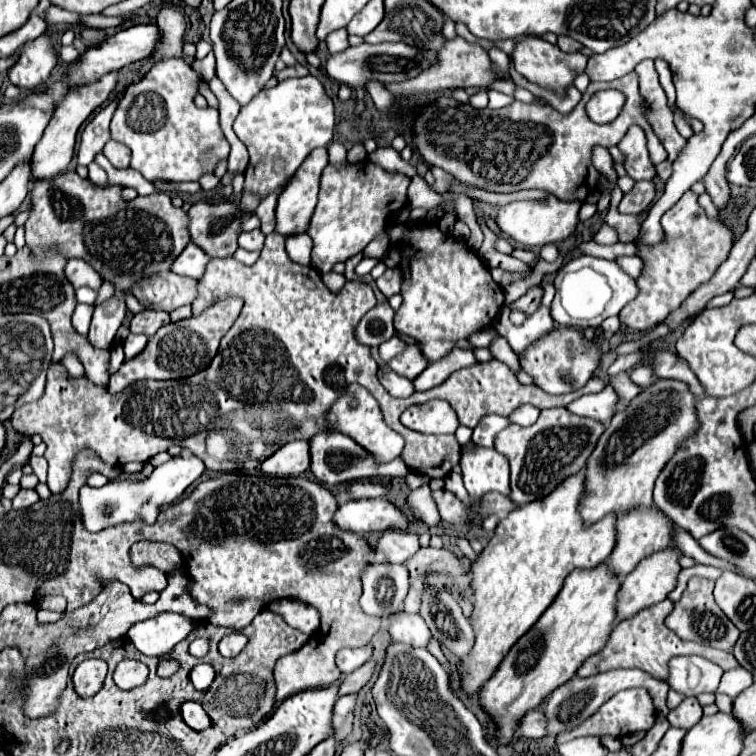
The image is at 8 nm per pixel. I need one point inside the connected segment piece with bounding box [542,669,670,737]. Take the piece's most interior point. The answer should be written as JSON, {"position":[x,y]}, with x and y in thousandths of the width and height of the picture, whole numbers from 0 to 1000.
{"position":[754,933]}

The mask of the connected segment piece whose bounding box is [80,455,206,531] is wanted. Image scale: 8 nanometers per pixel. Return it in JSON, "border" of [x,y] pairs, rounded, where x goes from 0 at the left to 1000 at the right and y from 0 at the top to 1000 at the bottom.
{"border":[[[228,604],[217,615],[206,618],[201,628],[190,636],[143,636],[138,644],[119,644],[111,642],[106,647],[106,673],[108,673],[108,689],[111,697],[119,702],[135,702],[140,697],[156,694],[161,689],[193,689],[204,692],[206,687],[198,687],[198,676],[209,676],[214,671],[228,668],[241,652],[270,626],[270,612],[262,604]]]}

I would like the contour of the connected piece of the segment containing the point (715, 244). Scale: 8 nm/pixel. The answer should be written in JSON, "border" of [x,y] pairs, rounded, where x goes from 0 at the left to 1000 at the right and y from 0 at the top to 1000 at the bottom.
{"border":[[[915,250],[907,253],[894,271],[876,284],[876,300],[884,313],[881,321],[844,327],[844,340],[852,343],[852,358],[841,369],[847,390],[817,417],[820,425],[839,438],[854,438],[876,427],[918,382],[942,369],[968,329],[968,306],[955,292],[942,292],[934,287],[923,269],[923,258]]]}

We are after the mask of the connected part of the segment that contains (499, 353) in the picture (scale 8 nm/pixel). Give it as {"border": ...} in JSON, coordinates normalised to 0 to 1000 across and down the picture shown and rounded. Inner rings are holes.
{"border":[[[659,446],[659,448],[656,448],[656,451],[653,451],[646,462],[651,464],[651,470],[653,470],[659,478],[669,480],[680,496],[688,491],[688,483],[685,483],[685,470],[675,462],[675,456],[672,456],[672,451],[669,451],[667,446]]]}

